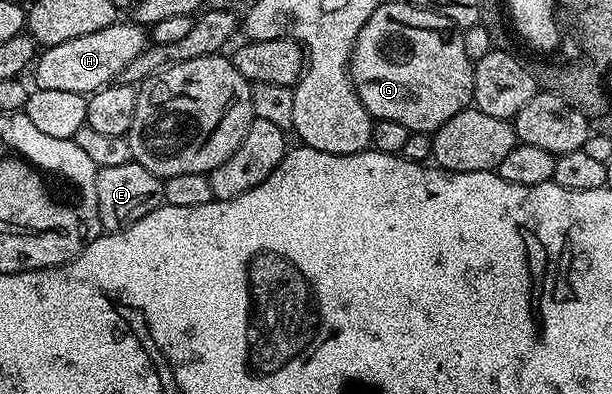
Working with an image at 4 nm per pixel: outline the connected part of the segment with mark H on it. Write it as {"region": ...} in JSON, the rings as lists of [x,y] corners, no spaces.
{"region":[[[118,22],[95,34],[83,34],[83,38],[71,38],[71,42],[59,42],[45,48],[36,57],[32,69],[36,87],[43,90],[71,90],[92,94],[116,81],[117,76],[147,46],[147,32],[142,25],[132,22]]]}

